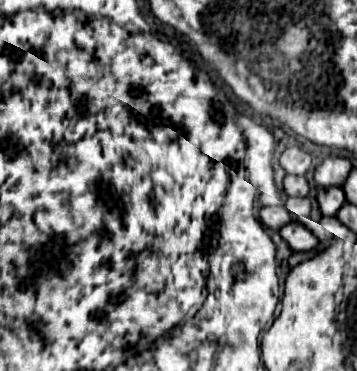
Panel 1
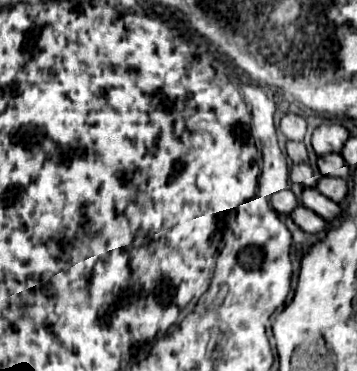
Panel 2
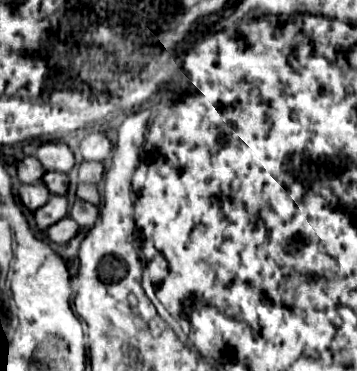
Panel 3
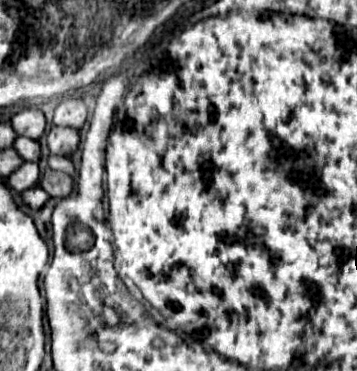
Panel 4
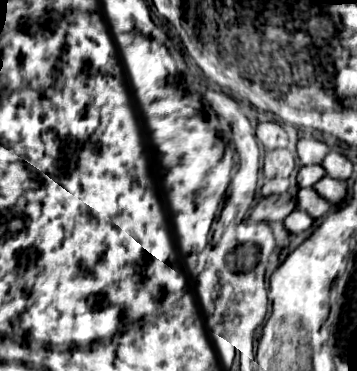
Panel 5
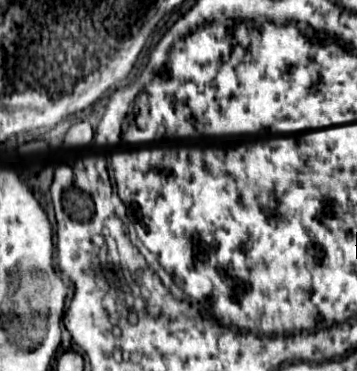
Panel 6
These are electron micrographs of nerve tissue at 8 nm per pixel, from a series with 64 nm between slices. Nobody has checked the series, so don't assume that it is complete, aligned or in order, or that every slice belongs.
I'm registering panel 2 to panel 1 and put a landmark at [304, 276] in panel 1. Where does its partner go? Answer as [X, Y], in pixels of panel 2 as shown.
[322, 262]

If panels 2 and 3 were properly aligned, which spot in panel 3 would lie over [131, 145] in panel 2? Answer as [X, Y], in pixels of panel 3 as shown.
[256, 179]

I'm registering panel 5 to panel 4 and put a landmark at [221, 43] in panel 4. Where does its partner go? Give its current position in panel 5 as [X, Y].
[136, 60]

